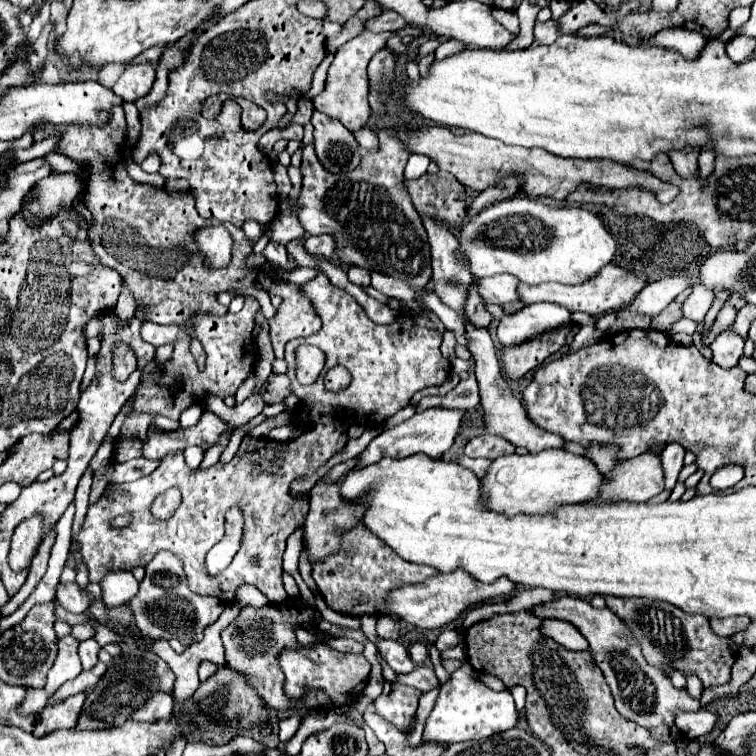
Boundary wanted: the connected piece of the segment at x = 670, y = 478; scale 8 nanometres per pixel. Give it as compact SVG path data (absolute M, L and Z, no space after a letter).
M668 444L662 450L662 462L664 462L664 470L666 470L666 490L672 490L678 478L678 472L682 470L682 460L684 460L684 448L680 444Z

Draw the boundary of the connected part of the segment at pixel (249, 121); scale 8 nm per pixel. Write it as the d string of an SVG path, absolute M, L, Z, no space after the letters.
M234 98L240 106L242 106L241 122L245 129L254 130L258 126L262 126L262 122L266 120L266 110L256 106L254 102L248 102L244 98Z

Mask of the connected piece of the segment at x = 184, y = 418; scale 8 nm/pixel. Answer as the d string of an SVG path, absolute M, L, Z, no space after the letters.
M194 404L180 414L179 423L181 427L183 428L189 428L192 426L195 426L198 423L198 420L200 419L200 416L202 414L202 404Z

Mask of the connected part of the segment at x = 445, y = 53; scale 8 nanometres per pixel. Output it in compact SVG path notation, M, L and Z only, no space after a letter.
M451 39L439 45L435 51L434 61L440 61L446 57L460 53L465 49L465 45L462 42Z

